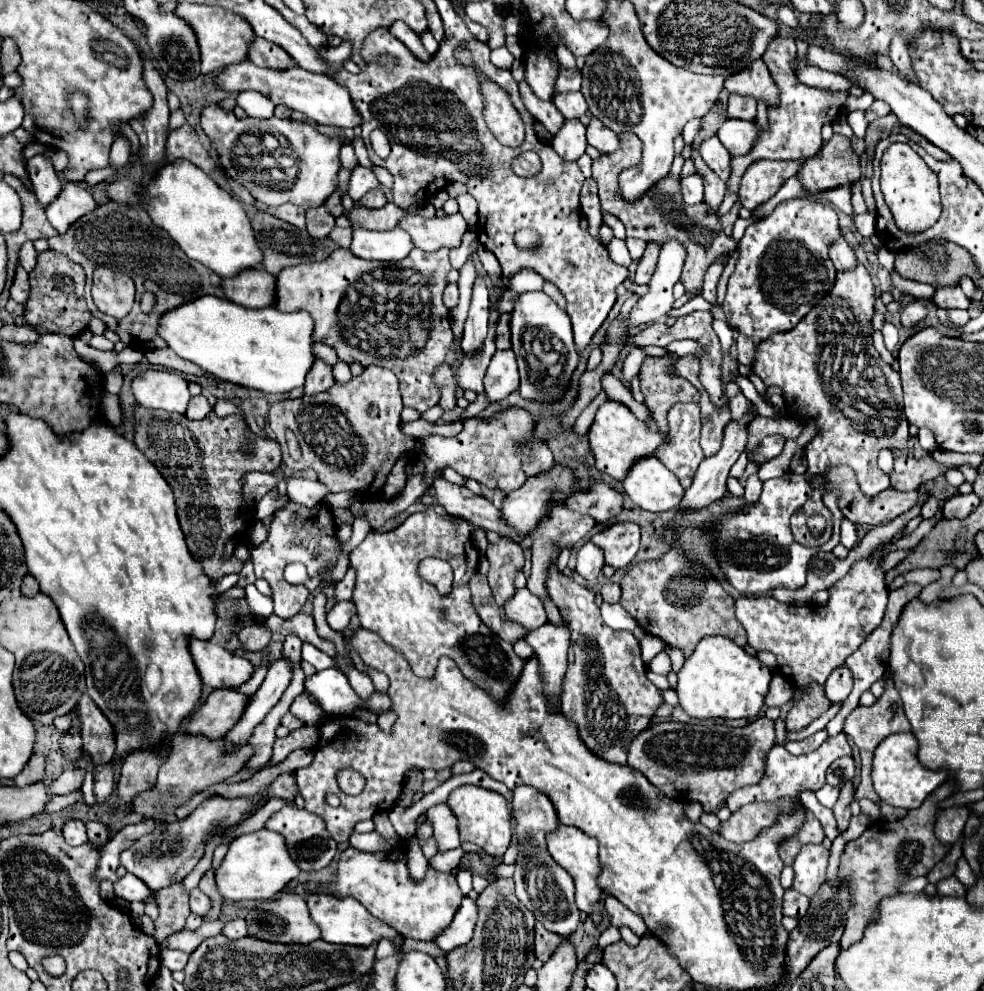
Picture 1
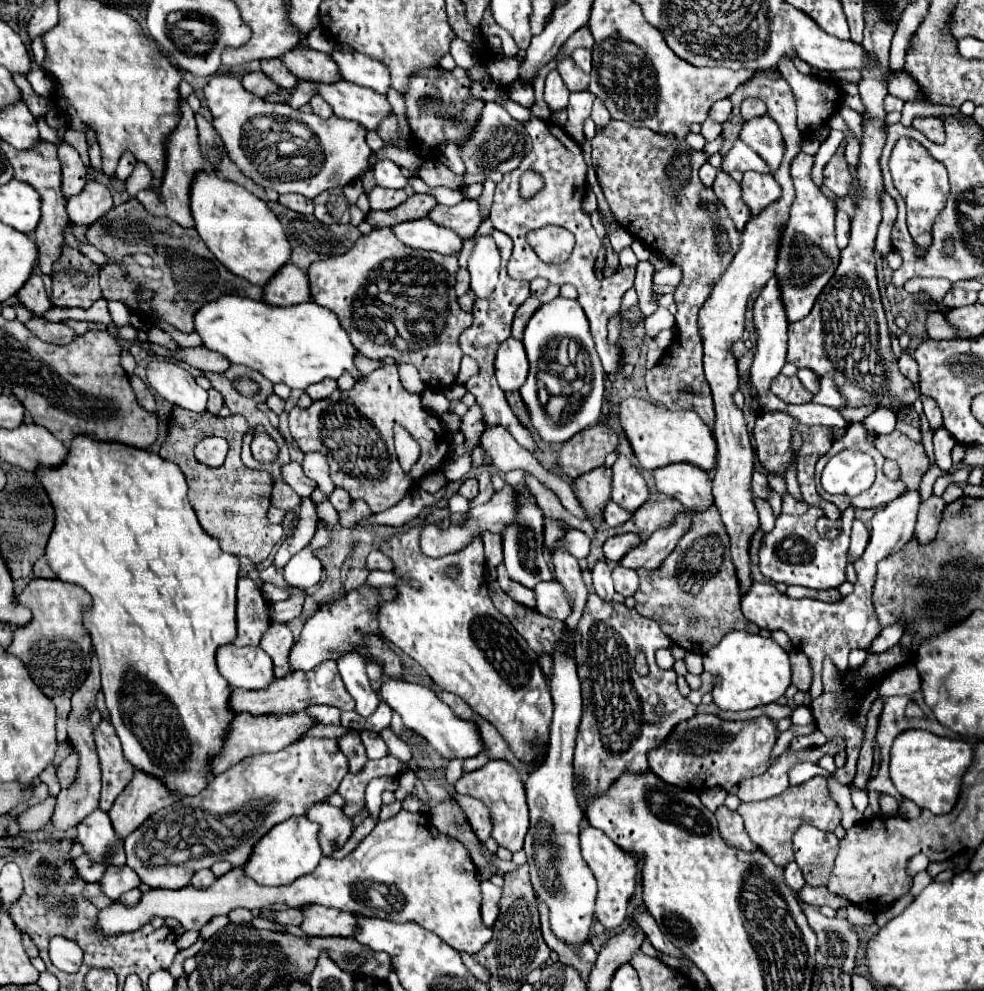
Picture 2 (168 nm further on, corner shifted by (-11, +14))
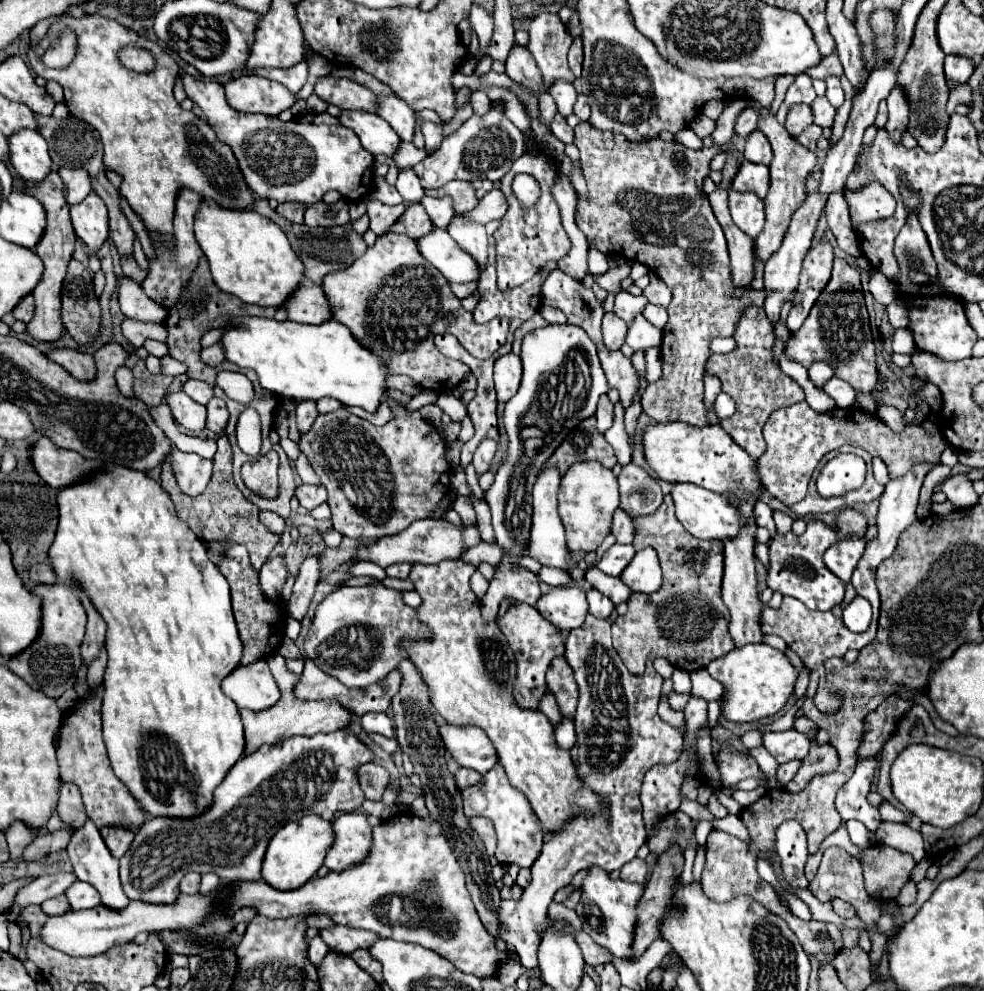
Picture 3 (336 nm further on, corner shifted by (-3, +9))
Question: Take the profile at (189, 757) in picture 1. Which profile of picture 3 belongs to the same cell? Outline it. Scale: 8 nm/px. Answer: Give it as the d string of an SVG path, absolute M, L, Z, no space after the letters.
M273 653L267 657L269 669L275 677L277 686L281 692L281 701L261 713L253 713L253 711L241 711L241 719L245 725L245 755L257 751L263 743L283 743L283 739L289 739L293 735L315 735L315 733L331 733L331 731L339 731L351 725L351 711L345 709L343 705L339 705L337 701L325 699L325 701L301 701L295 697L293 689L299 683L299 677L295 673L291 673L285 665L285 659L279 653Z

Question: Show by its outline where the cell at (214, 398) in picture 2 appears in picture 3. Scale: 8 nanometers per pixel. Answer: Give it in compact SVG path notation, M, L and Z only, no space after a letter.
M213 397L207 405L207 429L221 435L229 423L229 411L223 399Z

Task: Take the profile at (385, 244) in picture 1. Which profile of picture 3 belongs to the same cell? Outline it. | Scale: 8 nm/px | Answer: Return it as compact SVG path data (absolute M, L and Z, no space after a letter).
M435 229L427 239L419 239L421 255L449 281L449 283L469 283L479 281L477 261L463 251L447 231Z

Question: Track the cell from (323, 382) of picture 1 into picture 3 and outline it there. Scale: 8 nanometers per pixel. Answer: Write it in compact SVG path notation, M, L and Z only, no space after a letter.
M303 401L303 403L297 403L297 409L295 409L295 419L297 419L297 429L301 435L309 433L315 419L317 419L317 409L315 409L315 401Z

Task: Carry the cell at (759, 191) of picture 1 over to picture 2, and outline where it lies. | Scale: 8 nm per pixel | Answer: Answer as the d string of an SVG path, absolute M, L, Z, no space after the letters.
M745 172L741 188L743 188L743 200L747 202L751 214L759 214L765 206L781 198L781 186L773 178L773 174Z

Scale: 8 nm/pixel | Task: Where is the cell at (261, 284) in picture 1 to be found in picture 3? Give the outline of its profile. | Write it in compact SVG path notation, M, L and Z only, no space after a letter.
M299 287L299 291L295 291L295 295L285 303L285 309L289 319L297 323L321 325L333 319L331 305L327 303L327 295L321 287Z

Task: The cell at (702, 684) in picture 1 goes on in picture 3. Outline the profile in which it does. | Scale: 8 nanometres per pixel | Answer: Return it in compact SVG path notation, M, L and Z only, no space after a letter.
M765 643L733 649L727 655L711 661L707 671L725 685L725 693L719 701L721 713L735 723L753 723L779 713L793 695L797 679L797 669L791 665L787 655Z

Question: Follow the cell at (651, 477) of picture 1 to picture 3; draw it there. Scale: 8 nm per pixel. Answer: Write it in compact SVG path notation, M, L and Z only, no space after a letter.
M679 483L671 487L671 495L677 507L677 519L683 523L683 527L697 539L719 539L719 541L729 541L735 539L741 529L747 525L745 517L735 509L727 497L715 495L713 491L703 491L701 487Z

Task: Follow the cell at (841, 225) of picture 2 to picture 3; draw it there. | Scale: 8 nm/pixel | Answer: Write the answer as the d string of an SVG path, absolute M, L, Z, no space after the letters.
M835 191L829 195L825 205L825 215L829 221L829 227L837 239L837 245L851 257L861 257L859 251L859 237L855 237L855 231L851 227L849 217L849 205L843 195L843 191Z

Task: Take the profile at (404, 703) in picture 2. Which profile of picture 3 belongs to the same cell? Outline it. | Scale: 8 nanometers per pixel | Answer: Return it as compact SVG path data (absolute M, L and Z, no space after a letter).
M447 723L439 725L443 743L453 759L467 769L475 769L485 775L497 765L497 751L479 727L453 727Z

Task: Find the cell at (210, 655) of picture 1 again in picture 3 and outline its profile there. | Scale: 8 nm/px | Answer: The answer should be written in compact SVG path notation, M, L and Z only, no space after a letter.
M261 659L251 667L237 667L221 683L223 693L235 701L239 709L263 711L277 705L281 693L267 667L267 661Z

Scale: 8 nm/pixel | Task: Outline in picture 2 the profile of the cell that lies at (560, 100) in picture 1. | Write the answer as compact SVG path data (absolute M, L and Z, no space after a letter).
M565 58L557 64L557 70L565 82L565 86L571 90L571 92L583 92L589 88L589 74L585 74L583 70L579 70L571 58Z

